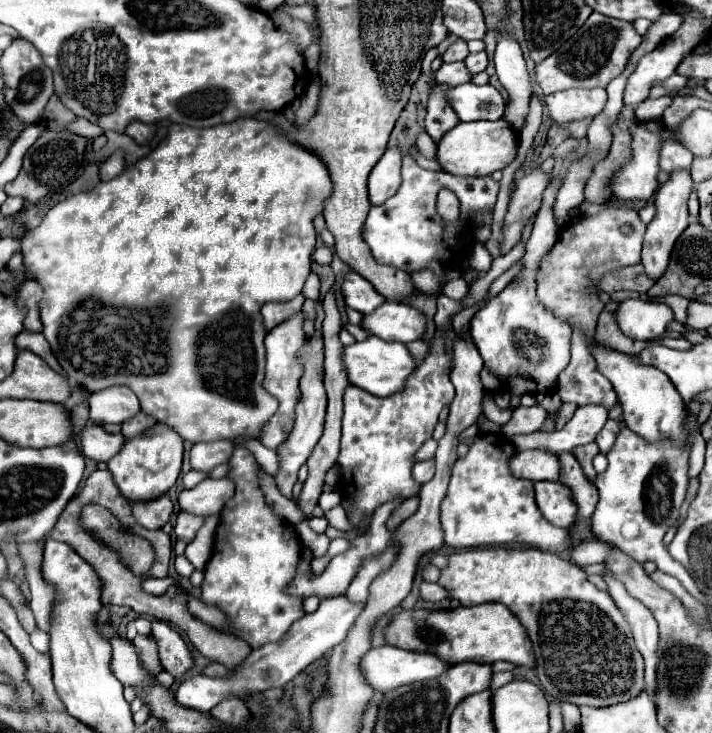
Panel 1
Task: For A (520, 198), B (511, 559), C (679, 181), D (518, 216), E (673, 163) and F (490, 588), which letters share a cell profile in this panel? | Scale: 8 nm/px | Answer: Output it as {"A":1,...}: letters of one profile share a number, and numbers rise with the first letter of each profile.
{"A":1,"B":2,"C":3,"D":1,"E":4,"F":2}

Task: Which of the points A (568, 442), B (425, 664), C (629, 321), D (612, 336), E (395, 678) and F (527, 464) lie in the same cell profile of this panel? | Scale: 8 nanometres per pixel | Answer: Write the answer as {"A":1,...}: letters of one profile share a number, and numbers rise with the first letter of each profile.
{"A":1,"B":2,"C":3,"D":4,"E":2,"F":5}

